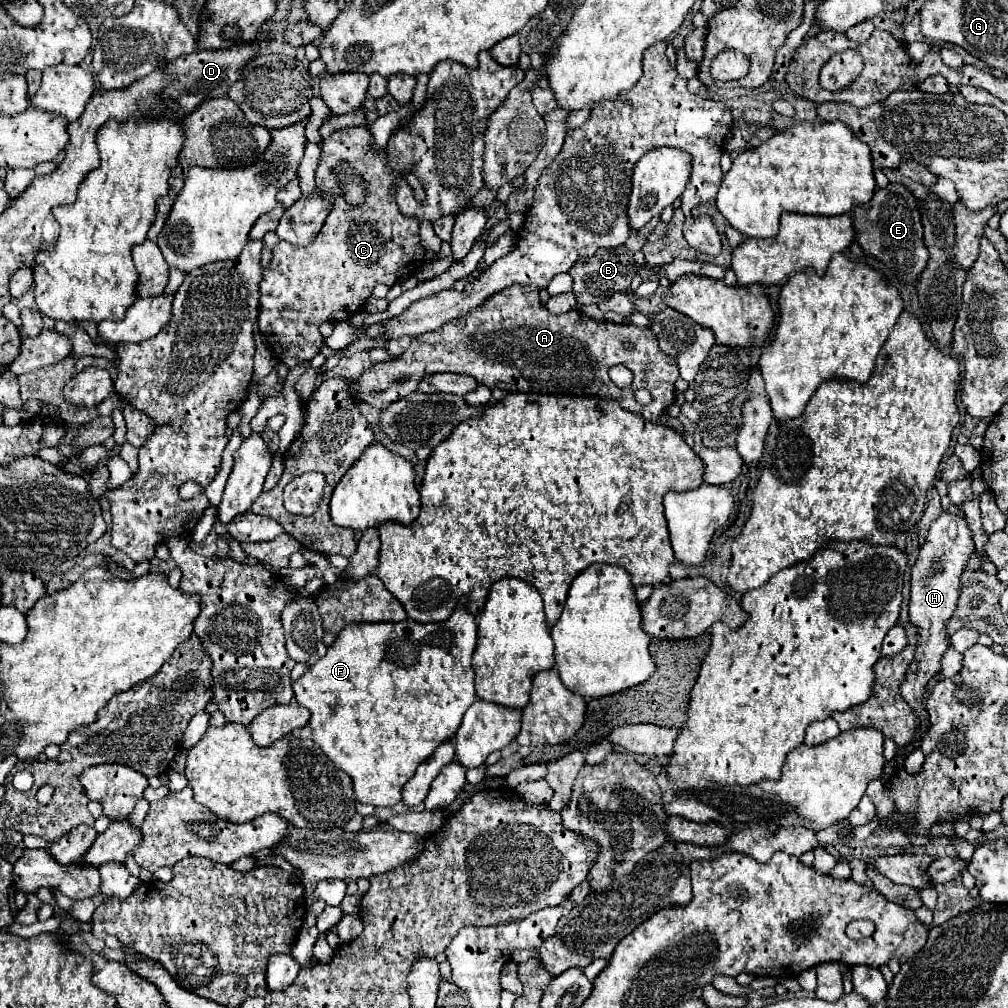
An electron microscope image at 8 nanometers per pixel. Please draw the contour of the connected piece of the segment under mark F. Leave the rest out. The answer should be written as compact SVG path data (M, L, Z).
M466 597L460 601L460 609L456 609L452 613L452 617L444 623L418 623L418 621L412 621L412 619L406 619L406 621L400 621L400 623L350 623L346 629L340 631L340 635L336 637L334 645L328 647L326 655L308 667L308 671L298 679L294 681L294 695L296 695L296 701L298 705L306 707L312 717L310 721L302 727L302 729L296 729L294 735L296 737L304 737L304 739L312 739L322 751L324 755L334 761L334 765L342 771L346 771L350 777L352 777L352 783L354 783L354 795L360 803L370 803L374 807L392 807L396 805L400 799L402 799L402 787L408 783L408 779L414 775L416 767L428 759L430 753L434 753L434 749L446 741L446 739L452 739L460 727L460 721L466 713L466 709L474 703L476 699L476 691L474 691L474 671L472 671L472 653L476 649L476 641L478 641L478 629L476 629L476 617L470 615L466 609L464 609L464 603L466 603Z

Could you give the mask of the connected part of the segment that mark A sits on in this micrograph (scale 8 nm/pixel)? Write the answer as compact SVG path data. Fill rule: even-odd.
M512 285L512 287L508 287L508 289L502 289L502 291L494 293L494 297L492 297L490 301L486 301L482 307L470 311L470 313L464 315L462 319L456 319L454 323L448 323L446 327L440 327L438 331L432 331L432 333L414 337L410 349L408 349L404 355L400 355L396 361L390 361L390 363L376 363L372 369L368 369L368 371L362 373L360 383L354 385L356 395L358 395L358 401L366 401L366 403L370 403L372 407L382 409L382 407L388 407L390 403L394 403L394 401L398 401L398 399L410 395L412 391L416 391L416 387L418 387L418 383L420 383L420 379L422 379L424 375L430 375L430 373L462 373L462 375L474 377L478 383L482 383L482 385L486 385L486 387L490 387L490 389L498 387L498 389L504 389L504 391L572 393L572 395L598 395L598 397L608 397L608 399L616 399L624 409L634 411L634 413L642 415L642 417L648 419L648 421L658 421L658 417L674 403L674 383L676 383L676 379L678 379L678 367L676 367L674 359L662 355L662 351L658 349L658 341L656 341L654 333L652 333L648 327L636 327L636 325L630 325L630 323L618 325L618 323L610 323L610 321L594 321L592 317L584 315L584 313L578 311L578 309L572 309L572 311L562 313L562 315L554 315L554 313L550 313L550 311L542 305L542 301L540 301L540 297L538 297L538 291L540 291L540 289L534 287L534 285ZM614 365L628 365L628 369L634 373L634 381L632 381L632 385L630 385L628 389L616 387L616 385L612 383L612 379L608 377L608 371L610 371L610 367L614 367ZM636 389L648 389L648 391L652 393L652 403L650 403L650 405L640 405L640 403L636 403L636 399L634 399L634 391L636 391Z

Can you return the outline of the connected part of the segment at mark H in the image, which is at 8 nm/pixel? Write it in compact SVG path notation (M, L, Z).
M944 511L930 527L926 543L920 547L916 565L912 567L910 575L910 621L920 627L920 643L918 643L918 659L910 665L910 675L906 677L906 683L902 683L902 697L918 711L920 717L920 729L916 735L924 735L928 729L928 715L922 709L922 697L926 683L938 673L940 669L940 659L944 651L948 649L950 639L944 633L944 625L950 619L950 613L956 609L956 599L958 599L958 589L960 589L960 575L974 553L974 541L972 541L972 531L968 527L968 521L964 515L948 513Z

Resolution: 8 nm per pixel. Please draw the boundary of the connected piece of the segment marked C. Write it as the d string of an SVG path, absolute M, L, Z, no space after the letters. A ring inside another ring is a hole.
M346 127L334 131L324 141L320 165L316 169L316 189L334 197L326 223L310 245L298 247L290 245L288 241L280 241L272 249L274 257L270 265L264 269L264 279L260 283L260 315L258 315L260 333L264 335L264 341L274 349L276 357L290 369L296 365L296 361L300 359L310 361L314 355L320 353L324 343L320 325L324 321L348 321L356 311L364 307L364 301L372 295L378 283L392 287L398 279L416 273L424 261L426 251L420 245L420 223L416 219L402 215L396 203L396 181L404 177L406 181L412 183L414 175L412 173L396 175L388 163L388 149L374 147L370 139L372 133L368 127ZM338 165L348 165L352 171L362 175L366 187L366 201L360 207L352 207L344 201L342 189L338 187L336 175L332 173L334 167Z

